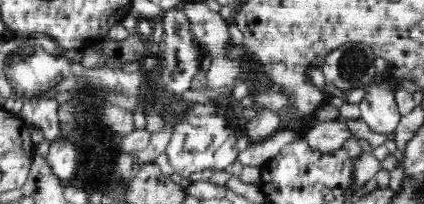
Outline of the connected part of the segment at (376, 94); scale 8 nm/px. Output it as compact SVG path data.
M376 81L366 88L364 100L359 104L361 117L372 132L378 134L392 134L400 122L400 111L398 110L395 93L390 89L388 81Z

